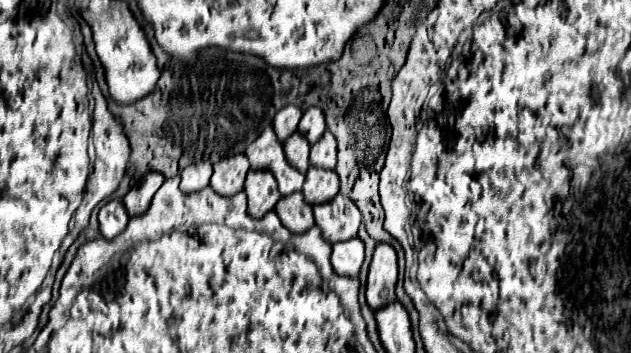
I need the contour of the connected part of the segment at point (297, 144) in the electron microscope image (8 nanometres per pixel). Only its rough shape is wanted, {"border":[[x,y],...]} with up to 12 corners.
{"border":[[300,133],[284,141],[284,155],[308,171],[310,143]]}

